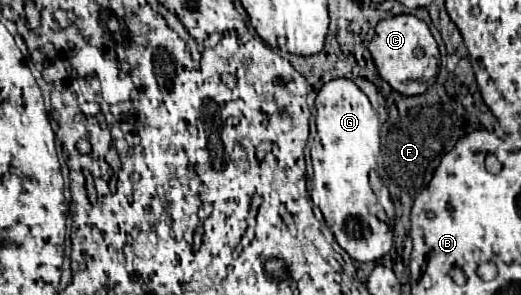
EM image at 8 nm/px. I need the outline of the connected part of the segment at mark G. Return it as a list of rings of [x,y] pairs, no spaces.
[[[337,78],[337,80],[327,82],[327,84],[319,90],[319,94],[317,94],[317,98],[315,98],[315,106],[317,106],[317,114],[315,114],[317,136],[315,136],[315,142],[313,142],[313,148],[311,148],[311,160],[313,160],[313,170],[315,170],[315,174],[313,174],[313,190],[310,192],[313,207],[318,207],[320,211],[323,212],[324,221],[320,222],[324,222],[331,228],[337,244],[339,244],[353,260],[357,260],[357,262],[379,260],[379,258],[383,258],[383,256],[391,250],[391,246],[393,246],[393,220],[395,220],[395,210],[393,210],[393,200],[391,200],[391,196],[389,196],[389,190],[387,190],[383,184],[377,184],[377,180],[375,180],[375,182],[371,180],[371,174],[373,174],[375,168],[377,168],[377,159],[380,155],[379,120],[377,120],[377,114],[375,114],[375,110],[371,108],[369,98],[367,98],[351,80],[345,80],[345,78]]]

